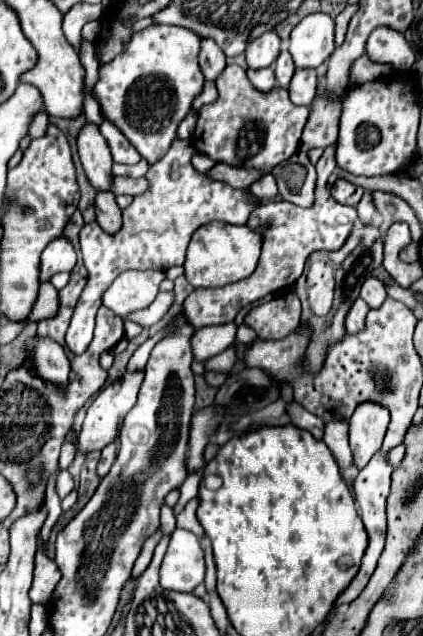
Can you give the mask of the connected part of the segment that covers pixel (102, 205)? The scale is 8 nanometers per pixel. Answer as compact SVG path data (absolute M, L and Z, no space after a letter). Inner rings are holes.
M96 192L94 208L96 208L96 222L106 232L118 232L118 226L122 226L122 214L120 214L120 206L114 200L114 194Z

